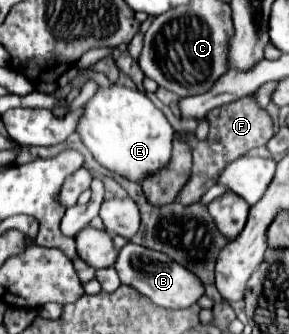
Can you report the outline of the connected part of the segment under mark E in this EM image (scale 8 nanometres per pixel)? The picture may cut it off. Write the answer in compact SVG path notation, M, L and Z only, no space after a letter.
M122 84L98 86L96 94L84 104L76 132L102 166L130 180L140 182L146 174L160 170L170 160L174 128L166 116L150 102L150 98L136 88Z

